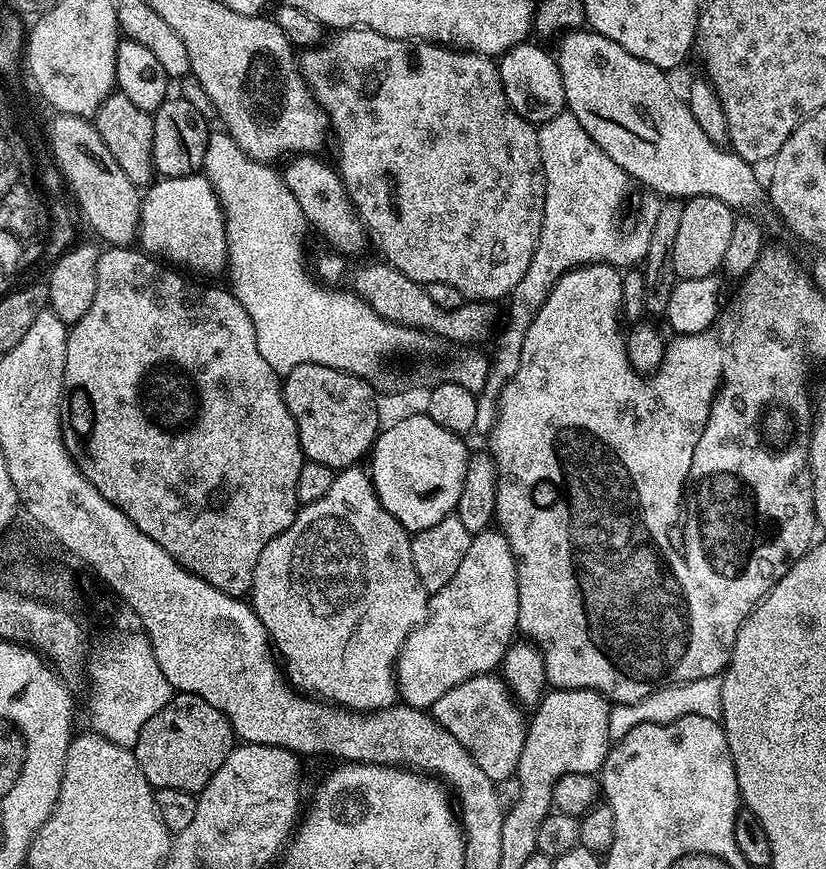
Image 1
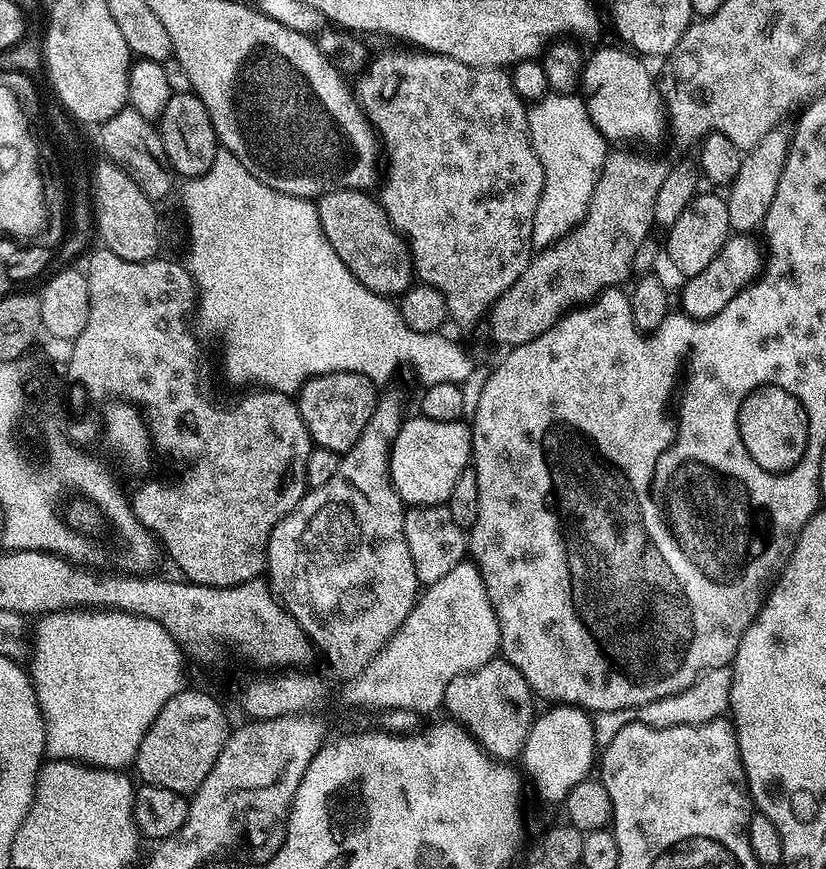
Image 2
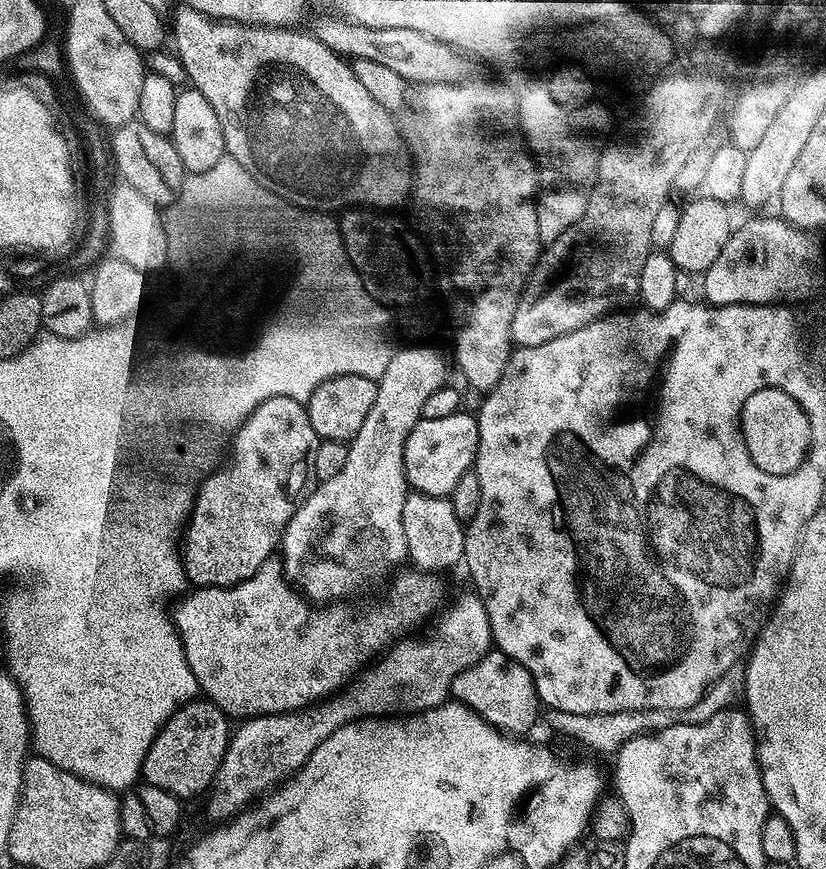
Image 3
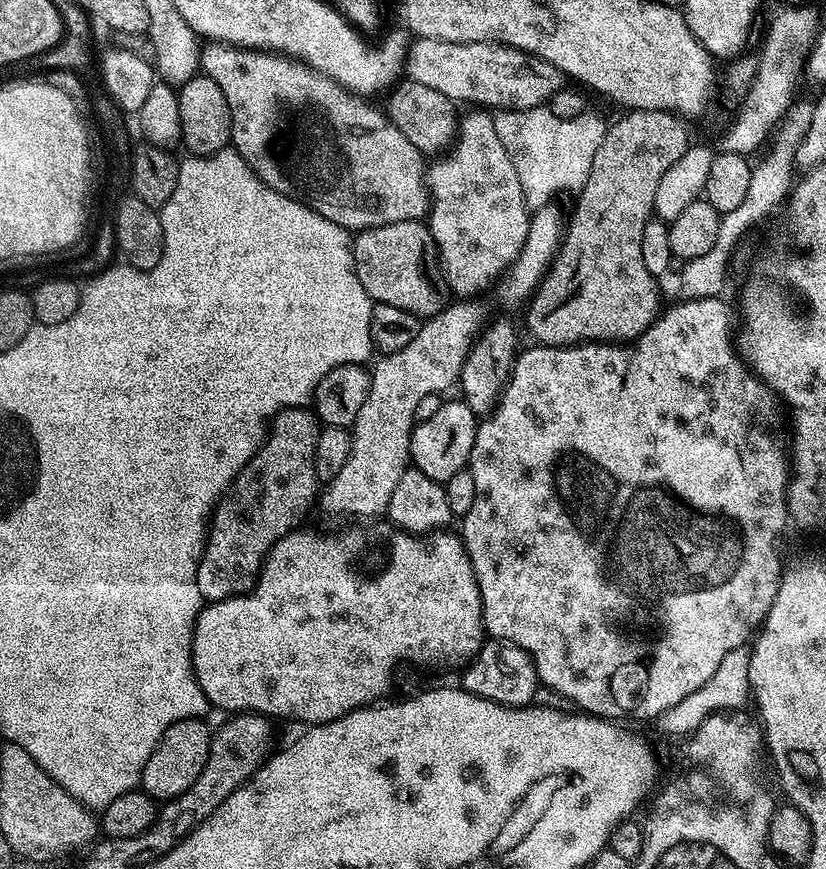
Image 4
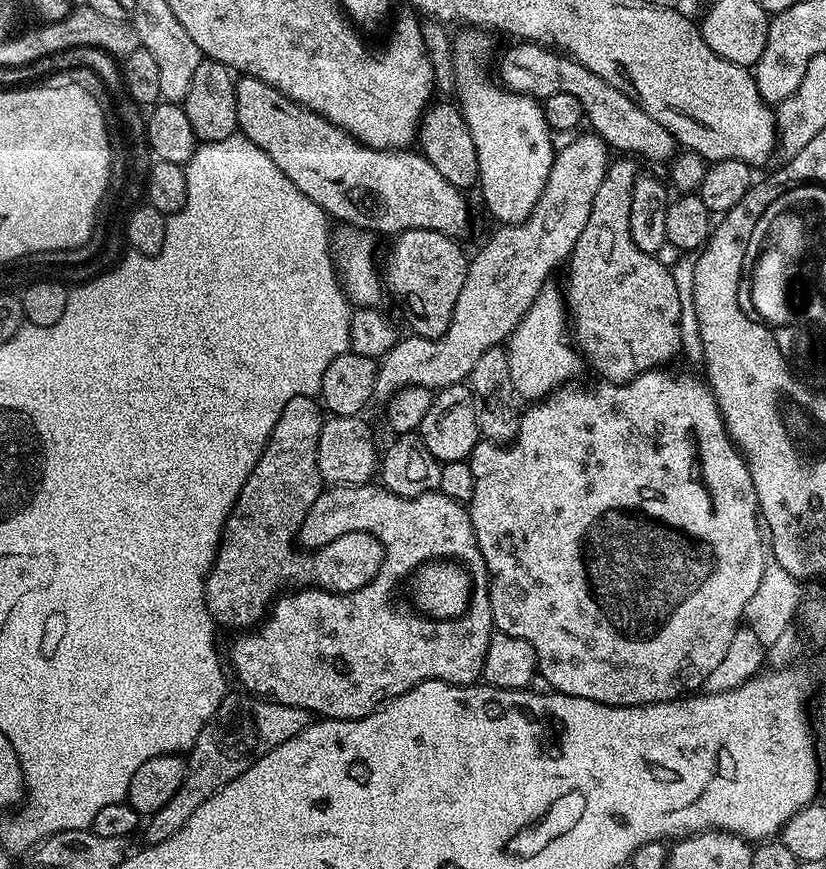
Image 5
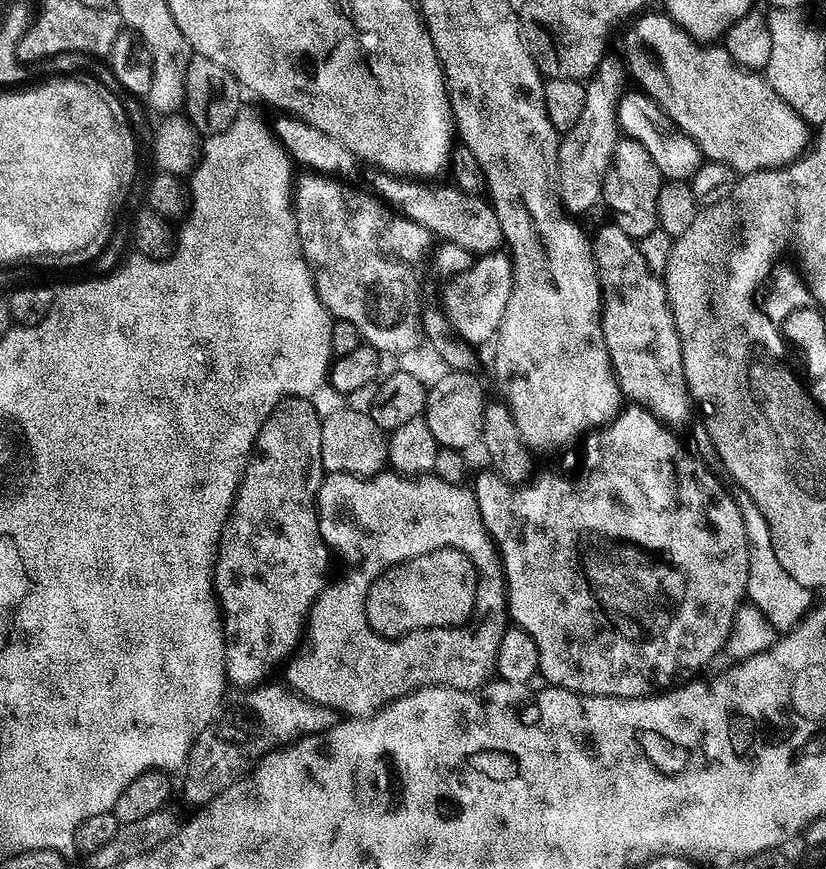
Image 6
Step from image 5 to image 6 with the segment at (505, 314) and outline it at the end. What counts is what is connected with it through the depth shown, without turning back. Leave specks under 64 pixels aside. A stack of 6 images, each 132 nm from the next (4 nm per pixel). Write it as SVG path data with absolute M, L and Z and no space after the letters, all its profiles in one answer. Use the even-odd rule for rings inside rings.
M606 54L602 62L594 70L594 74L589 76L584 89L586 90L586 106L582 106L582 115L578 117L578 122L566 133L563 133L560 149L558 150L558 178L557 185L560 190L560 202L569 213L588 212L595 204L601 203L601 192L603 190L603 180L607 173L612 156L616 151L618 141L618 121L616 119L616 107L620 104L620 99L624 97L626 85L626 64L613 54ZM503 251L479 257L471 269L453 275L444 288L444 308L448 323L462 339L481 346L495 337L506 310L510 289L510 260Z

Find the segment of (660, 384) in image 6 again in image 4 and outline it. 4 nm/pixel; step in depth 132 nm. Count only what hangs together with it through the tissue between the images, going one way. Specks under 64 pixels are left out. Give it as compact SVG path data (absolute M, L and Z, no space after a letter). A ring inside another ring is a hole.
M637 108L635 110L625 111L623 115L624 117L621 120L611 121L608 124L608 133L602 138L602 146L598 146L598 151L594 153L594 166L590 166L590 174L586 178L584 185L579 188L578 195L575 197L577 199L576 209L572 212L572 220L570 216L570 219L567 221L563 237L560 241L560 248L556 251L556 257L552 260L552 265L549 266L548 273L542 277L540 284L527 301L528 328L532 331L532 336L536 339L533 341L537 345L547 346L549 348L562 348L585 342L631 342L636 337L642 335L655 322L657 316L662 311L662 305L660 305L660 288L656 285L656 282L658 282L657 277L646 270L646 265L642 260L643 228L645 221L653 215L654 190L658 190L658 181L662 179L662 174L670 166L674 166L674 162L678 162L678 158L682 158L682 154L686 154L686 150L690 147L688 128L684 125L687 123L674 112Z

